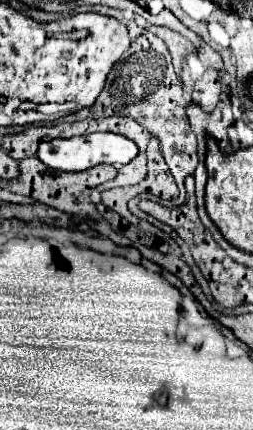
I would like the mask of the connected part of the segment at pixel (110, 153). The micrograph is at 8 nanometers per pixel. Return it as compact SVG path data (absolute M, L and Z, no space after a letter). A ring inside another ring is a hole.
M91 133L91 135L81 135L81 137L69 137L69 139L51 139L39 145L37 157L51 169L59 171L85 171L101 163L111 163L111 165L127 165L133 161L139 153L139 147L117 133Z

